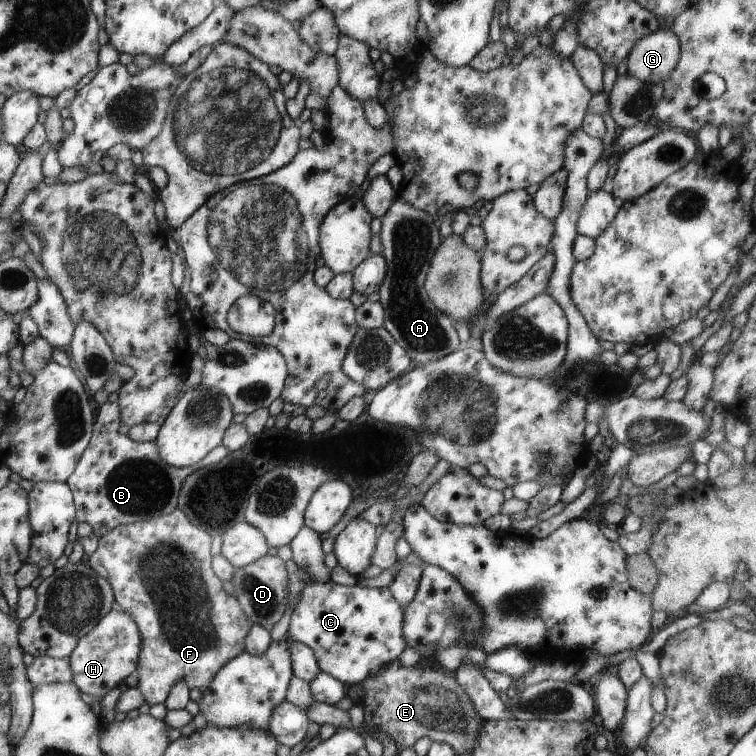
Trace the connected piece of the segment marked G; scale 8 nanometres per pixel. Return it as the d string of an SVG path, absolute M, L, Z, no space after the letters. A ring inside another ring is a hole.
M660 27L634 44L626 58L627 72L642 82L660 87L676 68L680 55L678 36L671 29Z

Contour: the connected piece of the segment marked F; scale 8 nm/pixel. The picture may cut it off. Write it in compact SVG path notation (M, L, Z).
M176 509L146 522L120 524L112 528L99 537L98 548L86 559L92 570L112 586L117 607L128 612L138 624L142 648L132 683L151 707L164 702L178 680L184 679L189 690L204 692L216 672L246 650L246 634L254 622L248 620L237 598L224 590L223 580L213 572L211 542L212 538L206 531L192 524L182 510Z

